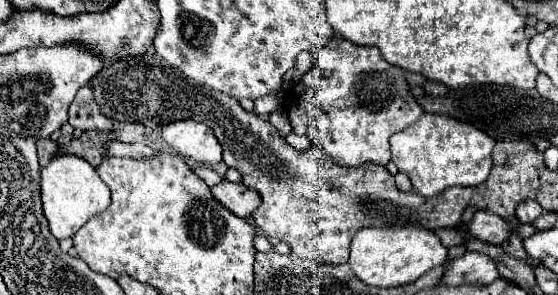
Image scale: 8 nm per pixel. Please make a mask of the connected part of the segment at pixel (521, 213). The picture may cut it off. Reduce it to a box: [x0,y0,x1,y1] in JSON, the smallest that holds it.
[516,201,542,223]

